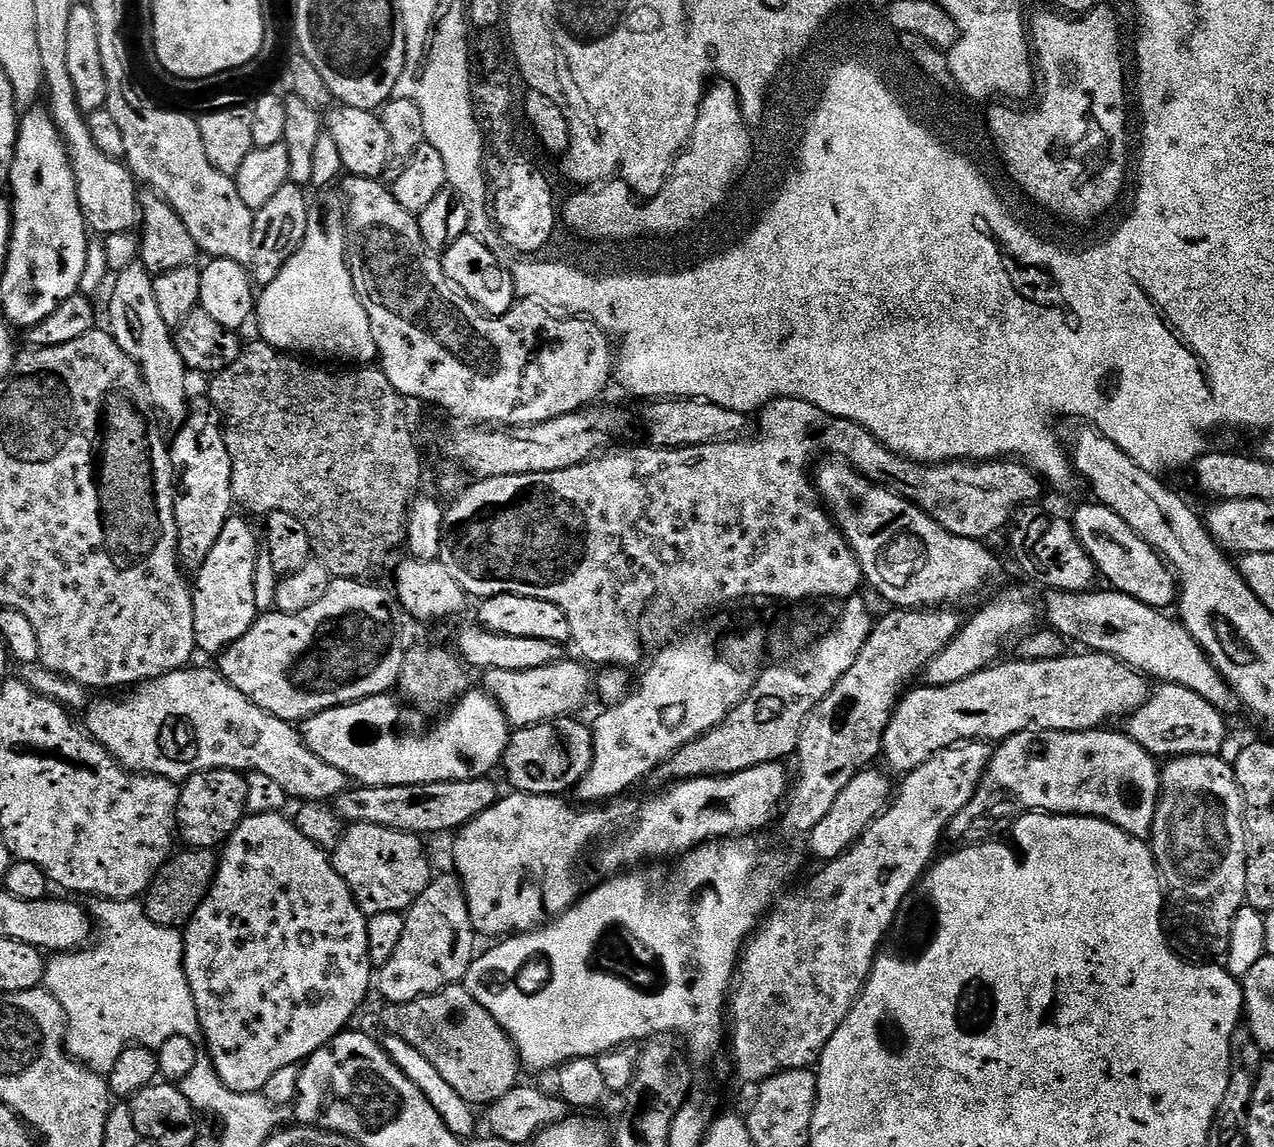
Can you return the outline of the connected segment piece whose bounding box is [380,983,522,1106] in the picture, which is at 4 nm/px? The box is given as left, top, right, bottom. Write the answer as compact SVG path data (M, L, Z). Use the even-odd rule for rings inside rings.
M463 983L452 984L429 996L414 998L414 1002L385 1003L383 1007L384 1013L380 1020L384 1023L384 1032L414 1046L442 1074L447 1085L471 1106L493 1104L498 1098L502 1098L502 1094L510 1094L510 1090L517 1087L519 1080L516 1079L522 1073L522 1065L520 1055L516 1053L516 1044L508 1036L508 1031L467 992Z

